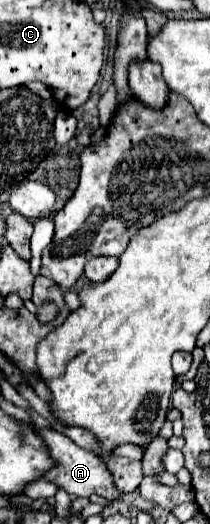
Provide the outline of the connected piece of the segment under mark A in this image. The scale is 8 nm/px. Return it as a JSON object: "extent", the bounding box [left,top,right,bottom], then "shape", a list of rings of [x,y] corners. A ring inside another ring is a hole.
{"extent":[38,428,122,502],"shape":[[[40,428],[38,434],[42,436],[42,440],[46,440],[46,448],[50,448],[50,454],[54,456],[54,460],[58,460],[58,468],[54,468],[56,472],[46,474],[48,480],[52,480],[58,488],[64,488],[68,494],[76,494],[76,496],[82,496],[82,498],[98,494],[98,496],[106,498],[108,502],[120,500],[122,492],[114,486],[114,478],[112,478],[110,470],[106,468],[106,460],[94,456],[92,452],[82,450],[68,436],[64,436],[64,434],[60,434],[52,428]]]}

